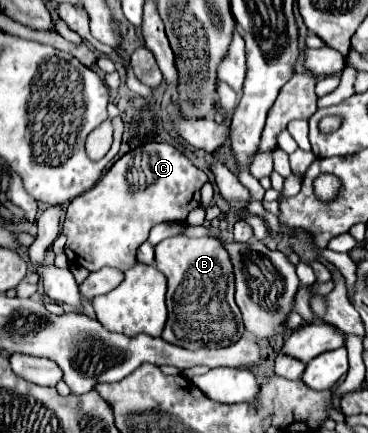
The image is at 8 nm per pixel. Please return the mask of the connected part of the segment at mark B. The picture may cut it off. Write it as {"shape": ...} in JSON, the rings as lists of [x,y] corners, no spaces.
{"shape":[[[186,235],[168,237],[154,247],[154,263],[168,279],[168,321],[162,339],[196,351],[204,347],[226,347],[242,337],[244,325],[234,317],[238,307],[234,305],[232,263],[218,239],[190,239]]]}

